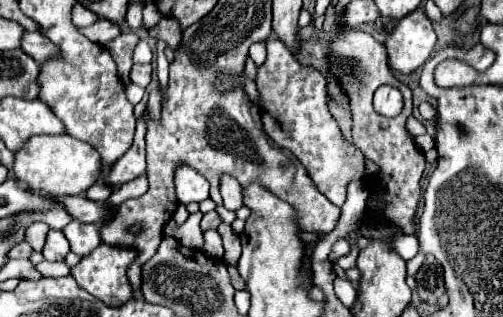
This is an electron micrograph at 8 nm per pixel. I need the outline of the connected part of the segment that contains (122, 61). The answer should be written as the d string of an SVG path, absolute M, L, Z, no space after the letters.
M123 29L119 37L115 37L111 43L105 45L105 49L111 53L111 57L117 63L117 77L127 85L129 83L129 71L133 65L133 49L137 45L139 37L131 29Z

